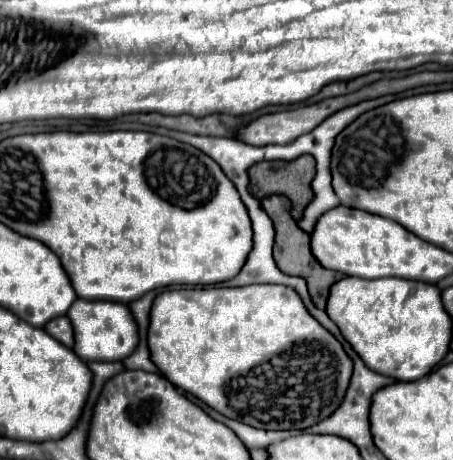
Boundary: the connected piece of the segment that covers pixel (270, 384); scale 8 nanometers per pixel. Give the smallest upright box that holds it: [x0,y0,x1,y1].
[147,285,353,429]

